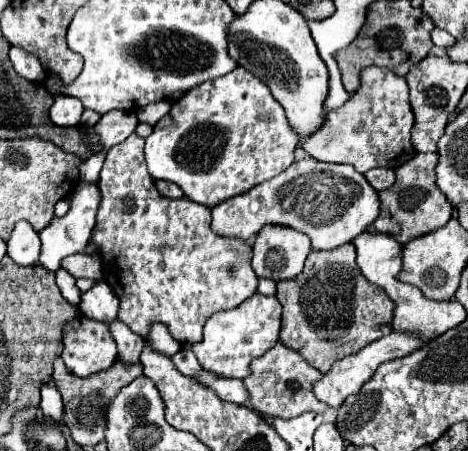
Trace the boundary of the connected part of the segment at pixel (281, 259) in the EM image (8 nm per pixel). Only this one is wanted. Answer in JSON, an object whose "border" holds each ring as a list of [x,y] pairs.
{"border":[[[269,225],[257,233],[257,239],[253,243],[251,265],[259,277],[267,277],[267,279],[275,279],[275,281],[291,279],[293,275],[299,275],[299,271],[303,269],[303,263],[305,263],[305,257],[309,255],[309,251],[311,251],[311,243],[309,243],[309,237],[305,233],[293,231],[289,227]]]}

